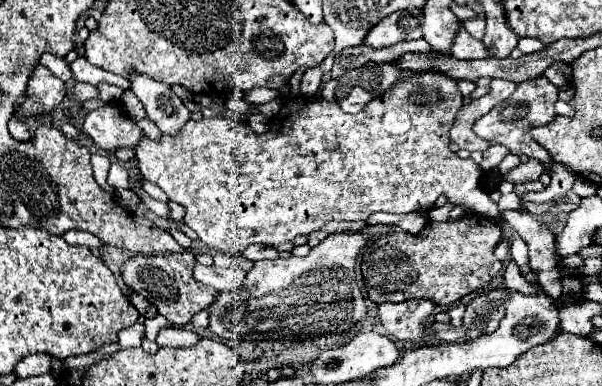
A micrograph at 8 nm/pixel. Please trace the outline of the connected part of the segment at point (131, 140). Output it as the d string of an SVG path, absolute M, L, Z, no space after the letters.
M119 102L105 104L87 114L83 122L85 132L93 142L107 152L117 152L119 148L137 148L145 132L131 120Z

